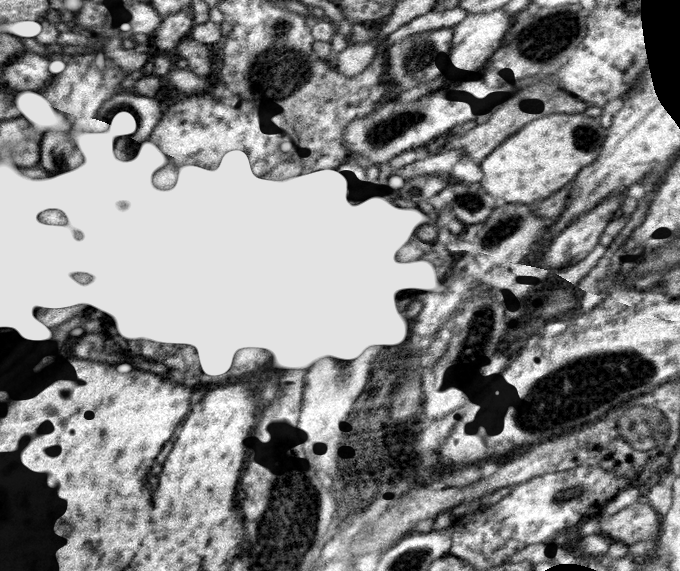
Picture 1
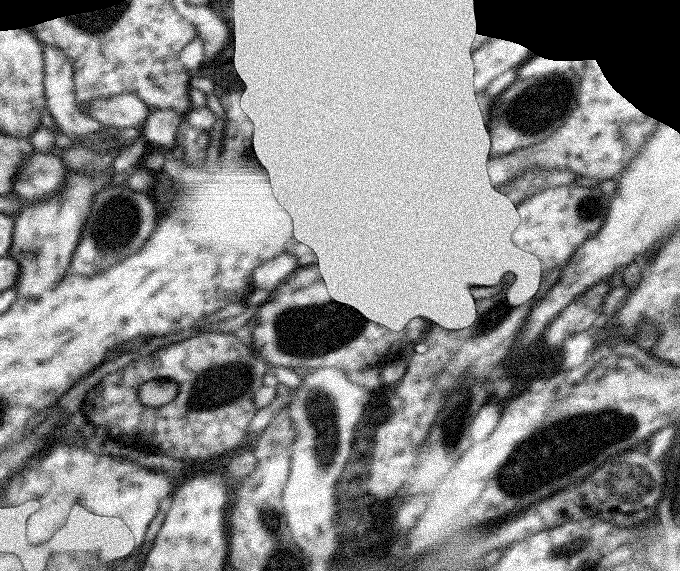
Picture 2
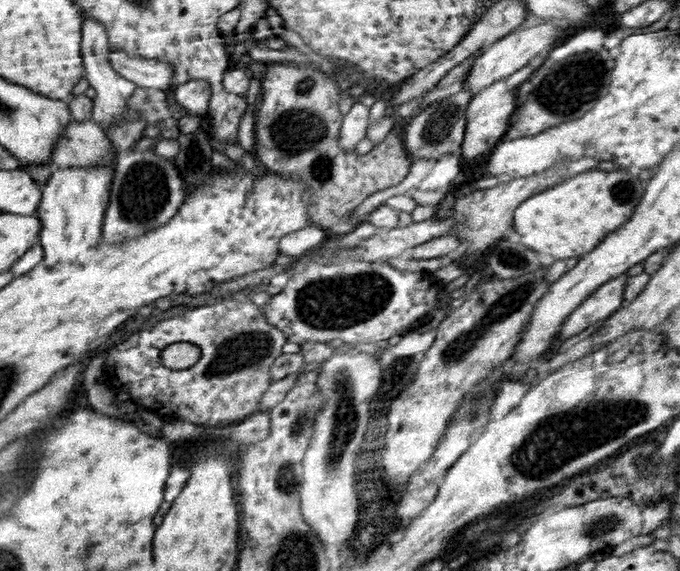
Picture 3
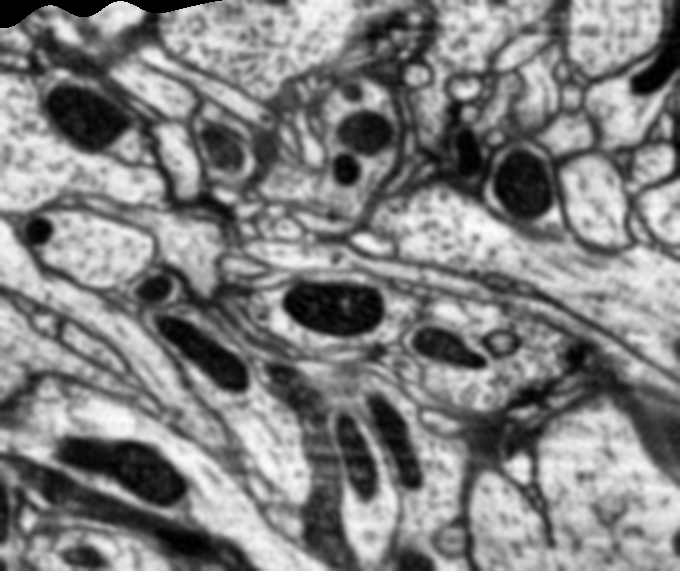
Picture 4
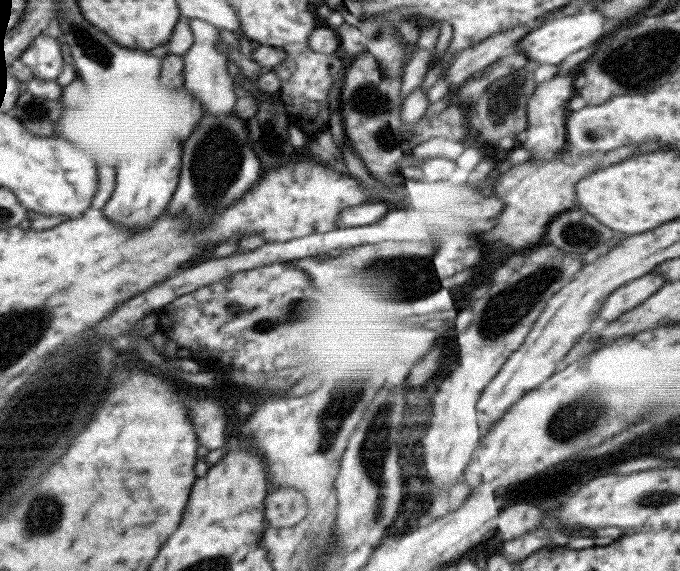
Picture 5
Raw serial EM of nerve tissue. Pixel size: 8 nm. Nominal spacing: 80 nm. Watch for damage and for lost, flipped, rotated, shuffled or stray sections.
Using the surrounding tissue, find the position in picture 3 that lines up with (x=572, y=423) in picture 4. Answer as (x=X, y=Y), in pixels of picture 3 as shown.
(x=119, y=443)

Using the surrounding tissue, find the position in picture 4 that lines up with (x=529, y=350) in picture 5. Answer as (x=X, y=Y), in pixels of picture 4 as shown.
(x=199, y=409)

